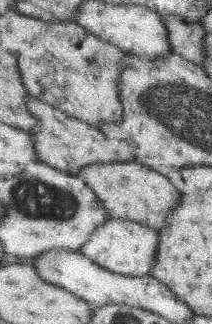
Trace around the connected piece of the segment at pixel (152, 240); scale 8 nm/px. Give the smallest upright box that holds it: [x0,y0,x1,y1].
[79,217,159,277]

